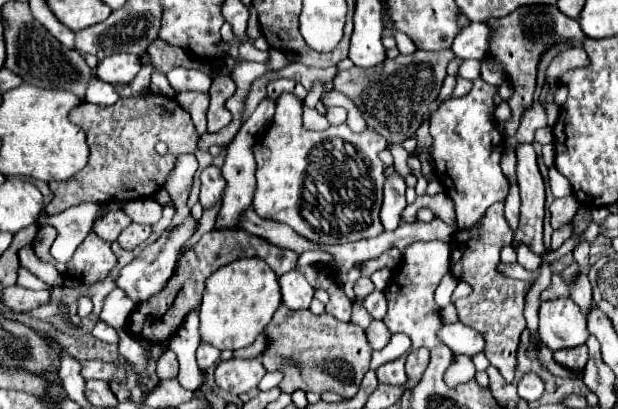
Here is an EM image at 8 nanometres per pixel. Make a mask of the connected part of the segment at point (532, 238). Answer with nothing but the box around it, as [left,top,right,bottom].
[515,145,545,255]

